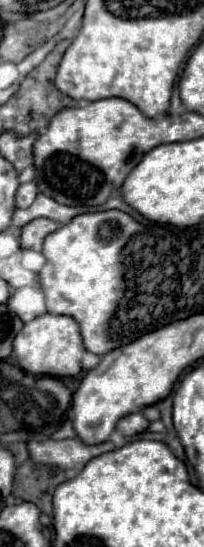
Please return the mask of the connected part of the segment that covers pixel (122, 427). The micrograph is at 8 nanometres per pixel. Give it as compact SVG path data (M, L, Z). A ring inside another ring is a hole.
M133 413L129 417L123 417L117 423L117 431L121 431L125 437L135 437L135 435L143 433L147 427L149 427L149 421L141 413Z

